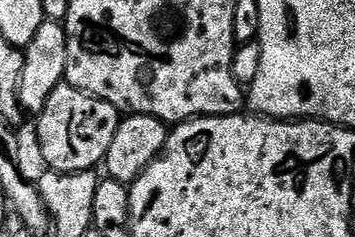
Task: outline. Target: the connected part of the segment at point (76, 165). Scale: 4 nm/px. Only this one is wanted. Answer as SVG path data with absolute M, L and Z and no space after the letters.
M61 83L52 90L42 112L37 113L38 148L51 172L89 172L105 161L108 146L116 138L120 113L116 106Z

